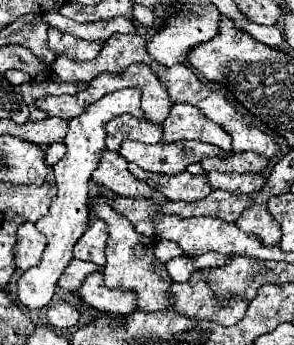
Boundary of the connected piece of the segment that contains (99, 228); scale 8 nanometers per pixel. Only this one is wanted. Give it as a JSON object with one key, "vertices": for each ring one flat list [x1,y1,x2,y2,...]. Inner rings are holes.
{"vertices":[[100,219,96,220,87,228,83,237,77,241,77,245,73,247,73,257,75,259,83,259,83,261,91,261,97,265,105,265,105,241,108,239,108,227,106,223]]}

